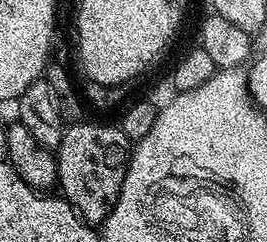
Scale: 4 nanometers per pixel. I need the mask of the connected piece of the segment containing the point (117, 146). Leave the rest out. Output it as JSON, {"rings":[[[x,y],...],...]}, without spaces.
{"rings":[[[75,124],[64,127],[57,149],[59,161],[58,191],[75,208],[75,213],[92,226],[101,226],[109,218],[121,186],[125,182],[127,164],[131,161],[132,141],[122,127],[111,124]]]}

